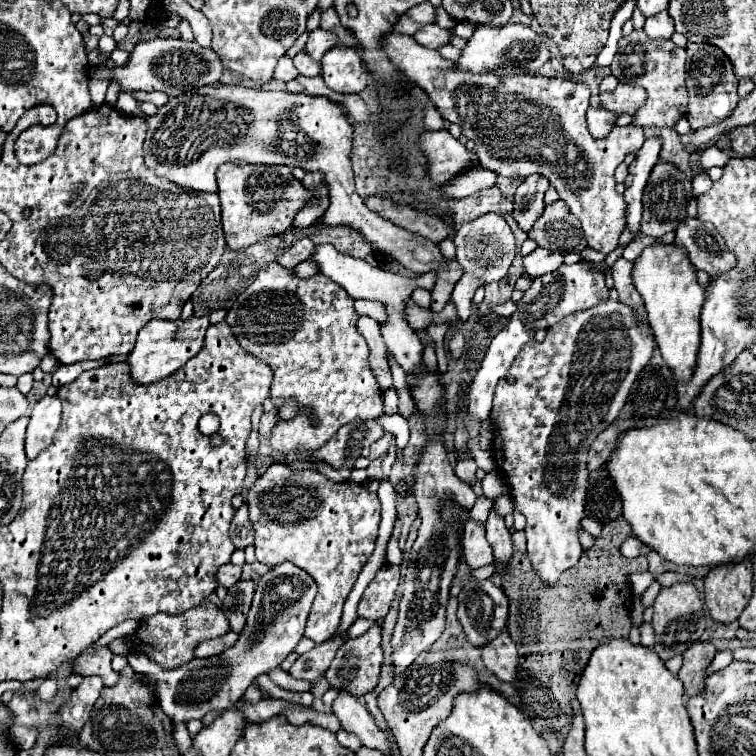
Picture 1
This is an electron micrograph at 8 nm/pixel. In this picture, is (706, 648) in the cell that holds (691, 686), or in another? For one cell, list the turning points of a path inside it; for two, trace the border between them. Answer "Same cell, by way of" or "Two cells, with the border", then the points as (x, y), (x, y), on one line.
Same cell, by way of (696, 668)

